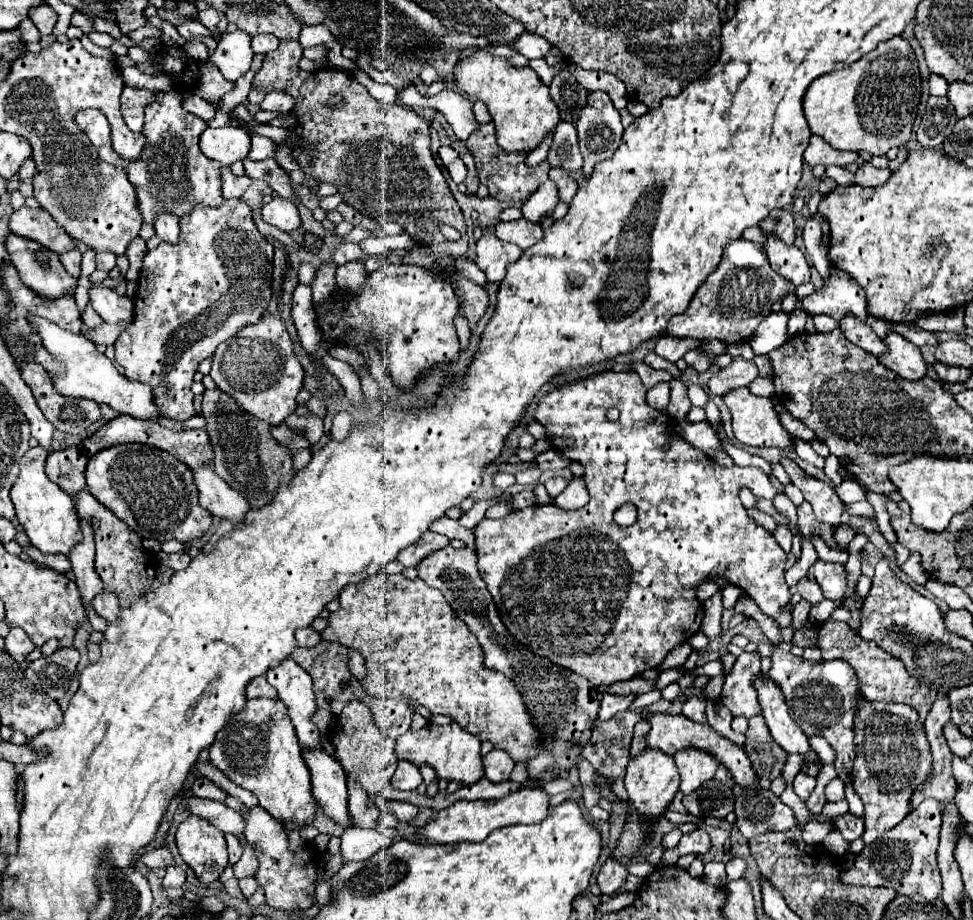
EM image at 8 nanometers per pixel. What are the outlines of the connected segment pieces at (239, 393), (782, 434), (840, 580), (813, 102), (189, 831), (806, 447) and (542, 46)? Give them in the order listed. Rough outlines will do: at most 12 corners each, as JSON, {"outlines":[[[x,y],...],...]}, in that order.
{"outlines":[[[279,315],[221,343],[209,373],[245,411],[281,425],[303,367]],[[727,393],[733,433],[753,447],[793,449],[769,397]],[[817,561],[807,577],[823,597],[839,601],[849,589],[845,563]],[[903,37],[817,77],[811,133],[885,155],[909,141],[921,97]],[[197,815],[179,823],[183,861],[207,885],[227,865],[217,827]],[[793,437],[795,453],[815,467],[825,467],[825,459],[813,451],[811,443]],[[525,33],[511,43],[527,59],[545,57],[549,41]]]}

